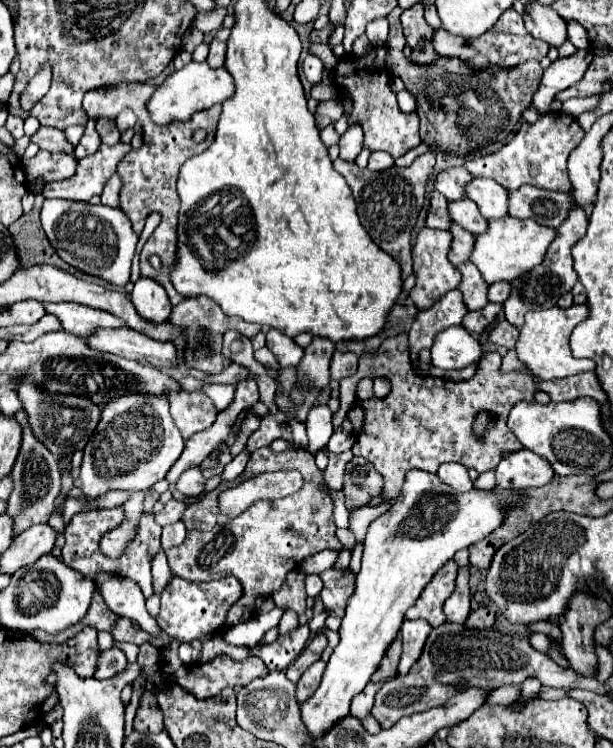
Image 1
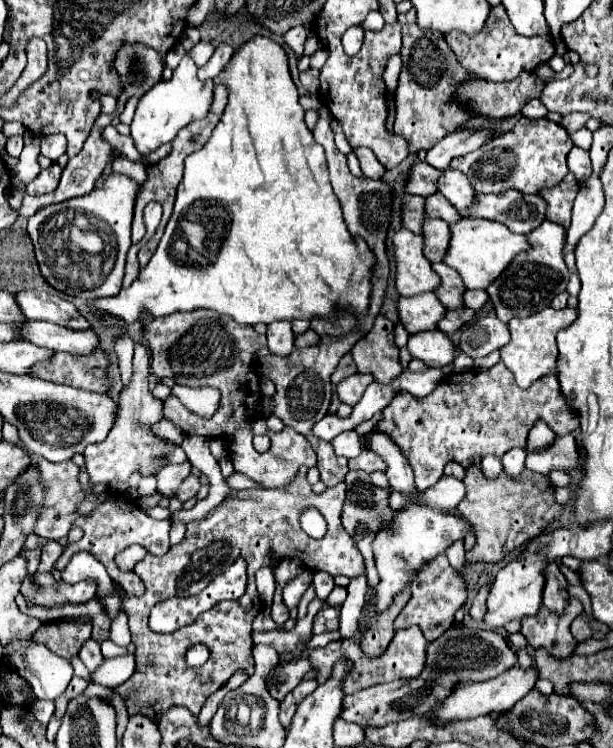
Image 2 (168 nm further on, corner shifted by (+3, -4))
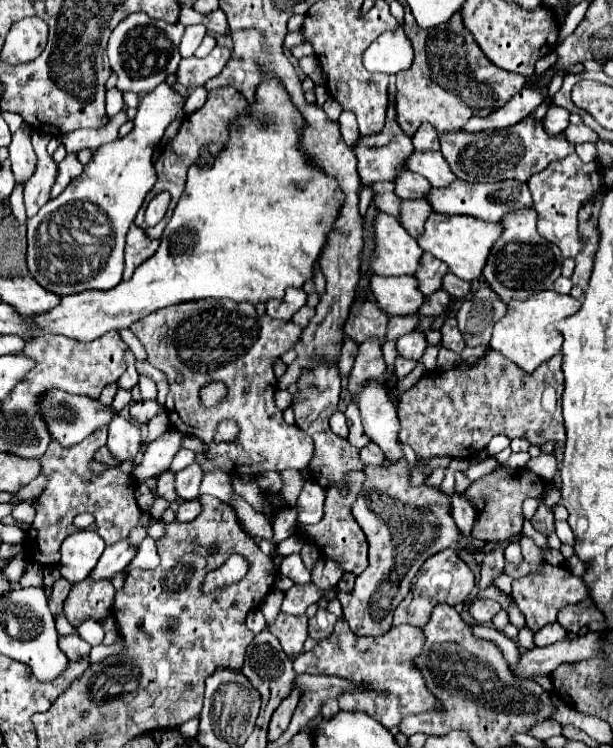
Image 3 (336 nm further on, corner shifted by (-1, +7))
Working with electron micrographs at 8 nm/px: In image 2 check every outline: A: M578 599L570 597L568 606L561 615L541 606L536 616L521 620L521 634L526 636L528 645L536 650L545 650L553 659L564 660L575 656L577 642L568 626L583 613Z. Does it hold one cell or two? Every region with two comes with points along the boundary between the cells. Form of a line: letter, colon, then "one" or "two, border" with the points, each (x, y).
A: one

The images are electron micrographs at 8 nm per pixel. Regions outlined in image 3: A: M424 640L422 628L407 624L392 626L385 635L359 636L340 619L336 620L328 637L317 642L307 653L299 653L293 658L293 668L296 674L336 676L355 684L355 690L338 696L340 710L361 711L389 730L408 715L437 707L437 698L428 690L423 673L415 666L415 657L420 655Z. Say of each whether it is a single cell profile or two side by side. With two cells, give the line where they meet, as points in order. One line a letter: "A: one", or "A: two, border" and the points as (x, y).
A: one

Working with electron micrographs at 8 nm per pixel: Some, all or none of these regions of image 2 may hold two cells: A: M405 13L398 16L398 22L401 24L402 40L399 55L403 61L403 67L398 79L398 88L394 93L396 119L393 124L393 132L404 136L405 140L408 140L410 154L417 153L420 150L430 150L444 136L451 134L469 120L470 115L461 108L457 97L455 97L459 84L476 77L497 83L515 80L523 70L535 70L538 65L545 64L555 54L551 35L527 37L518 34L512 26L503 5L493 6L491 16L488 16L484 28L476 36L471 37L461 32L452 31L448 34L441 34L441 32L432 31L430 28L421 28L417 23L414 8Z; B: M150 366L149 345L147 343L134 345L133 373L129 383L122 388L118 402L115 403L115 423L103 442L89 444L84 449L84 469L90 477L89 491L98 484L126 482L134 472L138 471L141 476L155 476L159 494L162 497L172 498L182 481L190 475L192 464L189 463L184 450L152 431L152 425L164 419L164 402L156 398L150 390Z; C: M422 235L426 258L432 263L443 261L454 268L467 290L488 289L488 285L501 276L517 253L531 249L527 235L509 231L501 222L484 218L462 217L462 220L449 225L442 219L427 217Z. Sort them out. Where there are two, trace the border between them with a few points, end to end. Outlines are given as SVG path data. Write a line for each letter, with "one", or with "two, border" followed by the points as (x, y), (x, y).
A: two, border (445, 34), (444, 38), (455, 59), (469, 72), (477, 76)
B: two, border (187, 459), (180, 463), (170, 463), (162, 467), (156, 476)
C: two, border (450, 225), (448, 247), (444, 253), (443, 261)

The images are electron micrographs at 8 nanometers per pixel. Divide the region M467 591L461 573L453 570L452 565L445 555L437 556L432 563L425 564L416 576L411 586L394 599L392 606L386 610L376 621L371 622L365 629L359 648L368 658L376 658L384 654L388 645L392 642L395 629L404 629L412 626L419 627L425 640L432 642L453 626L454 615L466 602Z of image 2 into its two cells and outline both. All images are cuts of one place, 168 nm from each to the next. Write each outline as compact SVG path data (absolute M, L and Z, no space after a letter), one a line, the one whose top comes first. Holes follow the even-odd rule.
M445 555L437 556L432 563L425 564L411 584L411 595L407 604L395 619L395 629L419 627L425 640L432 642L453 626L454 615L466 602L467 591L461 573L453 570Z
M406 587L404 591L394 599L392 606L386 610L376 621L371 622L370 627L365 629L361 640L358 641L359 648L368 658L376 658L384 654L388 645L392 642L395 626L394 622L404 605L407 604L411 595L411 587Z

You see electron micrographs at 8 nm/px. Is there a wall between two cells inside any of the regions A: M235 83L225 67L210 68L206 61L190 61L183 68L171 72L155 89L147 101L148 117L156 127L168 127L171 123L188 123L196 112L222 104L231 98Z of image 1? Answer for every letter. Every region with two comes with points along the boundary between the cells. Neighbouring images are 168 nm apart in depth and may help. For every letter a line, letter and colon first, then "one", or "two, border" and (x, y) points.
A: one

